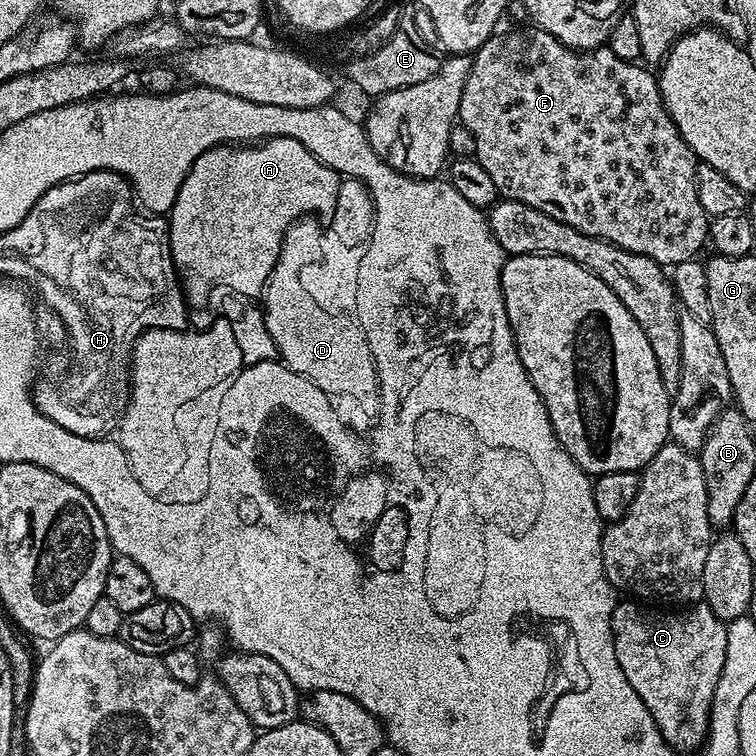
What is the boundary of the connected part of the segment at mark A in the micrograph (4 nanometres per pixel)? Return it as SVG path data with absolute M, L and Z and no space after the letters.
M274 136L247 146L222 144L203 152L194 166L190 166L167 217L170 254L185 300L192 306L202 302L212 292L215 280L220 280L220 284L232 284L232 288L240 288L240 292L263 293L280 257L286 230L297 220L313 214L330 217L341 181L341 173L314 158L302 142L285 136Z

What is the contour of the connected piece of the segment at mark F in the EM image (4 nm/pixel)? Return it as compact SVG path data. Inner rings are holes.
M535 26L527 27L520 28L517 32L501 31L493 34L472 56L470 74L462 90L459 123L464 124L470 134L474 134L474 158L482 166L482 170L490 174L497 193L506 200L526 202L526 206L534 206L534 210L542 210L542 214L550 214L550 218L558 218L558 222L566 222L566 226L574 226L574 230L582 234L602 238L622 250L642 254L661 266L675 266L699 257L700 247L708 240L710 217L702 210L702 202L698 202L698 161L664 106L659 79L653 73L651 76L647 67L639 68L639 63L618 58L618 54L614 54L607 46L593 48L591 52L577 52L576 49L558 42L554 34L546 34L546 30Z

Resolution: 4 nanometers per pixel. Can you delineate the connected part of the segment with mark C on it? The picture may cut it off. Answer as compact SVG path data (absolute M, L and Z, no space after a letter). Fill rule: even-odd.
M632 598L617 603L612 615L614 654L618 654L626 682L646 702L646 710L667 744L680 754L696 747L697 751L708 738L714 686L718 686L722 662L726 662L728 625L703 602L683 610L647 612L644 608Z

